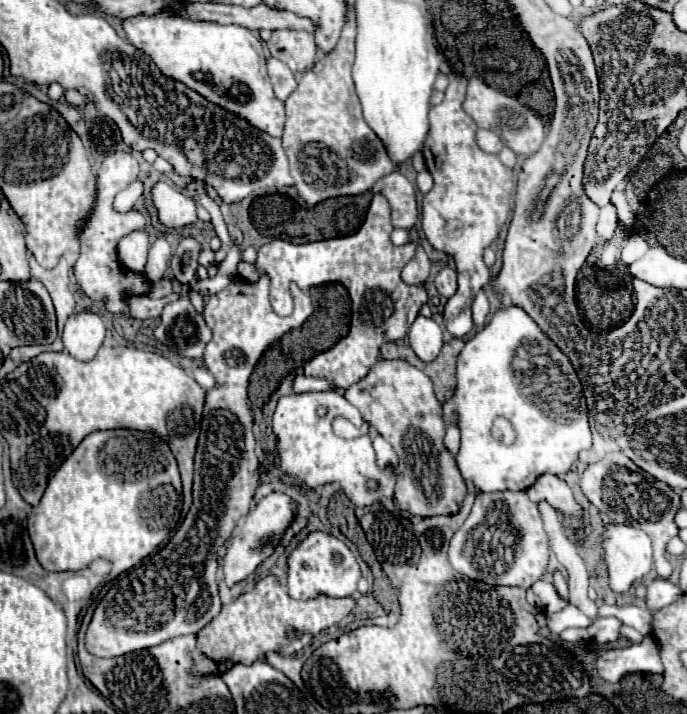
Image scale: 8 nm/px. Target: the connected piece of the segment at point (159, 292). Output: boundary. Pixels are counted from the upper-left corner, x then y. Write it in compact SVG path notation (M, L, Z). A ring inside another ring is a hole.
M159 279L157 283L151 285L151 289L147 291L147 297L159 299L159 297L165 297L169 293L171 293L171 279Z

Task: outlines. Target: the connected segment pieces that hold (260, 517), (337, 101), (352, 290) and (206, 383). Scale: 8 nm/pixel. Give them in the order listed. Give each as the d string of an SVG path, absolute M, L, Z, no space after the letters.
M269 493L267 497L263 497L255 509L251 509L251 513L245 517L243 525L239 525L237 533L231 537L227 551L223 555L223 581L227 583L227 587L233 587L239 581L245 581L249 575L255 573L255 569L273 555L275 547L279 545L281 537L285 535L287 527L291 525L291 521L295 521L297 517L297 501L285 493Z
M349 3L337 47L317 61L313 69L303 73L299 87L285 101L287 121L283 131L283 149L289 157L295 187L311 207L329 197L365 193L381 175L397 171L397 167L387 159L381 139L371 127L367 127L361 115L361 105L351 79L355 33L355 7Z
M373 195L367 219L355 235L303 245L273 239L257 251L255 263L271 279L271 303L279 315L287 313L289 283L297 283L301 289L317 287L319 283L341 283L349 291L353 313L349 335L329 351L313 357L305 365L307 377L321 377L337 389L347 389L353 383L361 381L377 363L379 347L387 341L403 339L419 315L421 305L429 301L423 285L411 287L401 281L401 269L415 255L415 243L395 247L389 241L391 231L393 223L389 203L383 195Z
M197 367L197 369L193 369L191 375L193 375L193 379L195 379L205 391L207 391L209 387L213 387L213 383L215 383L215 379L209 375L209 371L207 371L205 367Z

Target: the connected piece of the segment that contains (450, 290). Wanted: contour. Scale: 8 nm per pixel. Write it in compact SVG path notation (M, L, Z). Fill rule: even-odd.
M443 267L435 275L435 289L439 291L439 295L451 297L457 291L457 275L455 275L455 271L449 269L449 267Z

